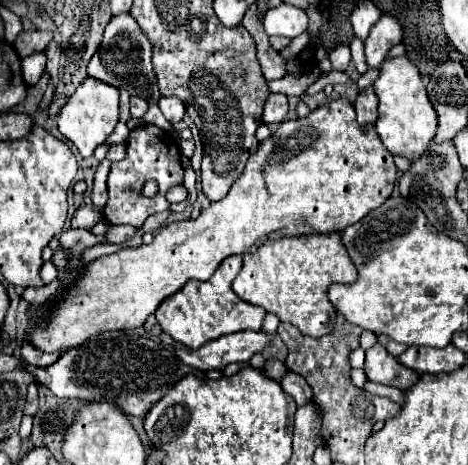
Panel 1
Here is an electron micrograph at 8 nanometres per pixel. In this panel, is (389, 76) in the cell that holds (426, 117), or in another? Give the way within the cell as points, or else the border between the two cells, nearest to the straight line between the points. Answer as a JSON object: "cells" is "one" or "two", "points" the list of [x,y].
{"cells":"one","points":[[420,106]]}

